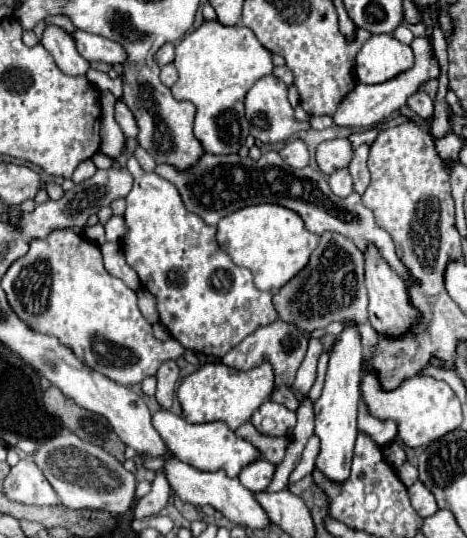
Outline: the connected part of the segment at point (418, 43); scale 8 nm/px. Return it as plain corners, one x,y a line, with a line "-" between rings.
421,36
421,38
415,38
413,44
413,54
415,54
415,64
409,72
403,72
401,76
397,76
397,80
387,80
385,84
357,84
345,98
343,102
339,104
335,116
333,116
333,124
335,126
341,126
341,128
369,128
369,126
375,126
379,122
383,122
385,118
389,118
395,110
399,110
401,106
405,106
407,98
417,92
417,88
431,80
431,78
439,78
439,66
437,66
437,58
433,56
433,46
431,46
431,40

